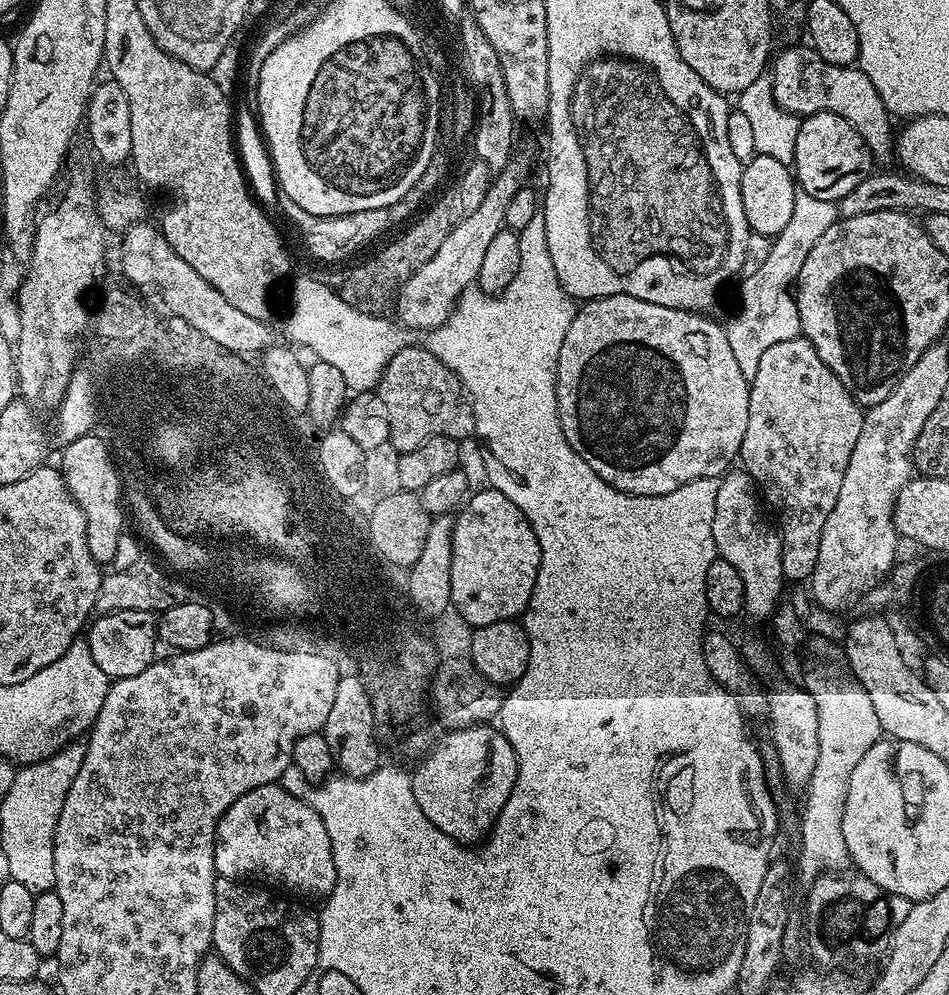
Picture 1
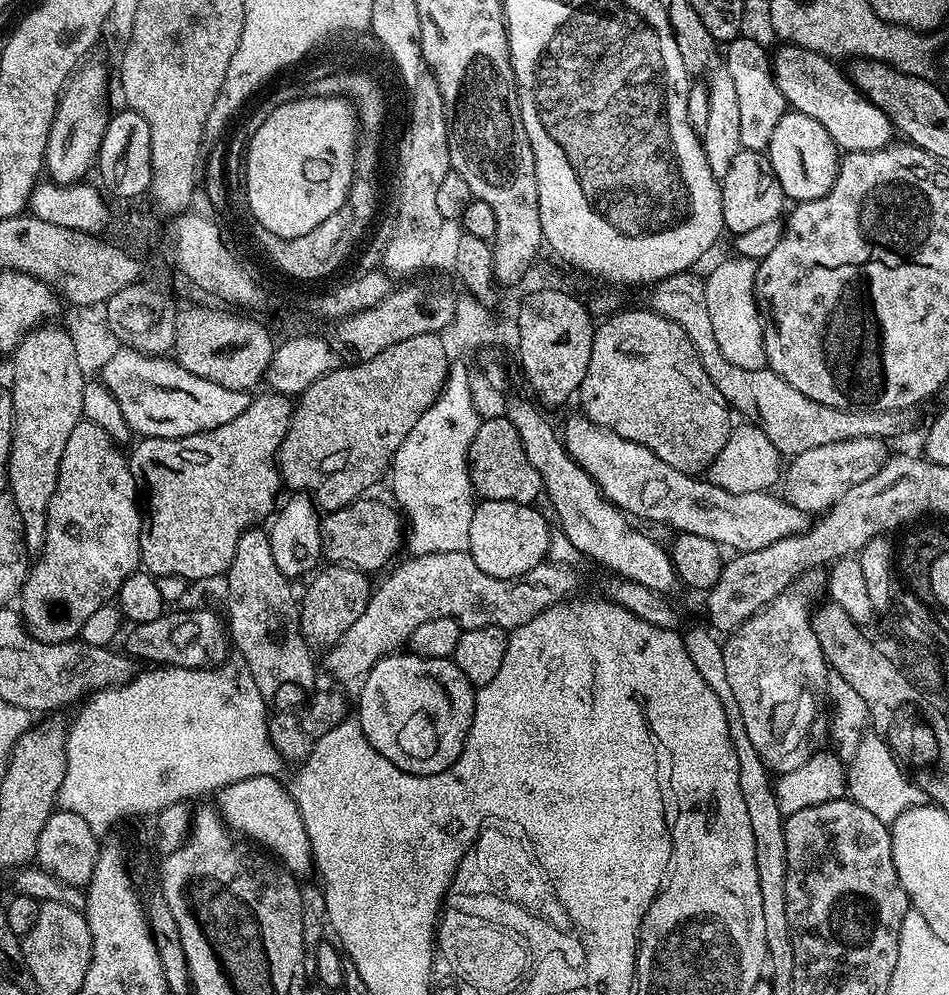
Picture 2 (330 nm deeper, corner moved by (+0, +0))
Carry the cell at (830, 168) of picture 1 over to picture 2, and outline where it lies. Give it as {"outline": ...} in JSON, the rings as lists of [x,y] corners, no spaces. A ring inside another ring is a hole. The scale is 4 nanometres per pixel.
{"outline":[[[785,111],[784,117],[774,126],[774,134],[770,138],[766,155],[770,166],[774,166],[774,174],[782,186],[785,197],[789,201],[813,200],[822,198],[834,186],[834,178],[840,169],[841,149],[814,122],[814,118],[806,118],[801,112]]]}

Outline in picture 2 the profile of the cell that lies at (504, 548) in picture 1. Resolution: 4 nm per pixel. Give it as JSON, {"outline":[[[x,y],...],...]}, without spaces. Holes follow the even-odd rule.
{"outline":[[[480,500],[475,505],[467,553],[474,558],[474,562],[478,562],[478,570],[483,570],[494,578],[514,578],[545,563],[550,552],[550,531],[548,532],[547,518],[538,509],[531,504],[519,504],[513,500]]]}

